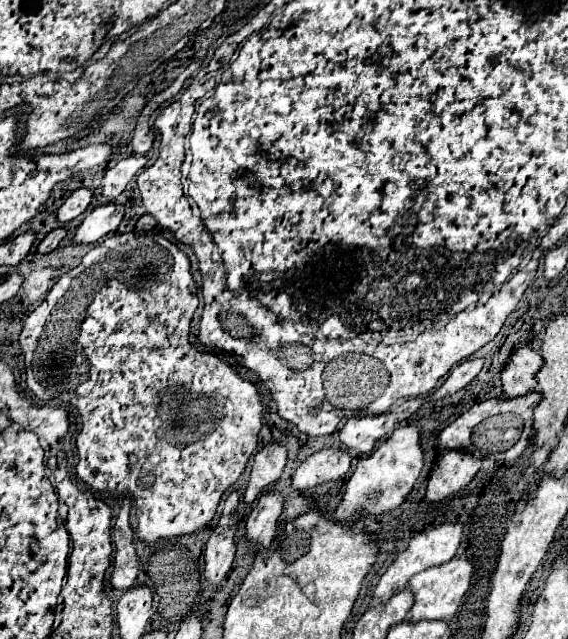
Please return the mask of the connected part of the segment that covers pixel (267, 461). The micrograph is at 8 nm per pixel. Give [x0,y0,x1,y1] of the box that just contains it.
[243,445,287,505]

